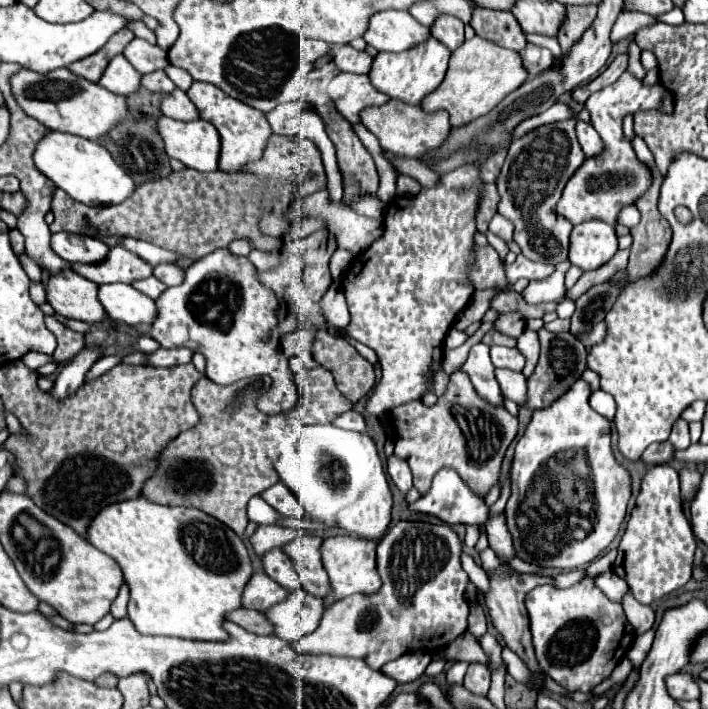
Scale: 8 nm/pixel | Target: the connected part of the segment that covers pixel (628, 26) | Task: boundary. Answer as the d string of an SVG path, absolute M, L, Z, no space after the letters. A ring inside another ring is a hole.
M622 11L618 21L612 27L610 39L616 43L616 41L626 39L628 35L632 35L638 29L642 29L646 25L652 25L652 23L658 23L658 17L652 17L652 15L646 15L646 13L626 13L626 11Z

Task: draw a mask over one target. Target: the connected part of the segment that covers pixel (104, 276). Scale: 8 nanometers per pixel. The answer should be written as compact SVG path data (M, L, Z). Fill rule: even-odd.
M110 247L108 257L100 261L100 265L76 265L72 269L82 277L102 285L102 283L134 283L152 275L152 267L140 259L138 255L122 249Z

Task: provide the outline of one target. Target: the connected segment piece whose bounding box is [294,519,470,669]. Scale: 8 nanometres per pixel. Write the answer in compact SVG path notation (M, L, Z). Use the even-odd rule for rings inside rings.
M398 521L388 529L388 533L378 543L376 567L382 579L380 593L370 595L350 595L344 601L336 601L336 605L328 607L318 629L306 637L302 637L294 649L298 653L328 653L342 655L366 661L372 669L382 669L388 661L402 657L408 651L424 649L438 653L446 649L458 635L462 635L468 627L470 605L466 601L466 587L470 583L466 571L460 563L462 541L454 533L450 525L432 525L424 521Z

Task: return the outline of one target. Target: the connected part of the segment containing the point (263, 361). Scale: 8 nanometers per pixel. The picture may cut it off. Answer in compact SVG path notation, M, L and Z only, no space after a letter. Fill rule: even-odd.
M228 247L216 249L186 269L184 281L168 287L158 299L158 317L150 337L162 347L188 347L206 357L206 377L220 385L230 385L238 379L270 375L272 389L264 393L256 405L262 413L286 413L298 405L300 393L294 383L294 373L288 369L290 357L280 349L282 337L272 337L272 331L284 319L284 307L274 291L258 279L258 269L248 257L230 253Z

